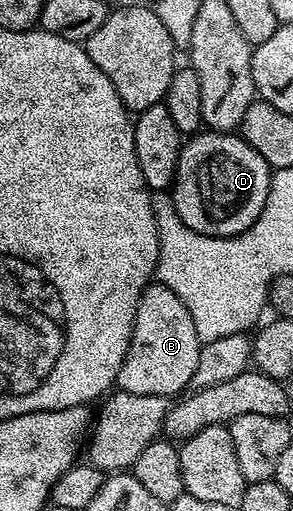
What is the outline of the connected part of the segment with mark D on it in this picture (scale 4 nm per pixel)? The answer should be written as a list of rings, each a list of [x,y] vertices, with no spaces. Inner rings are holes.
[[[200,131],[179,150],[173,200],[181,223],[201,235],[235,237],[243,233],[261,215],[271,186],[270,165],[249,147],[242,136]]]

